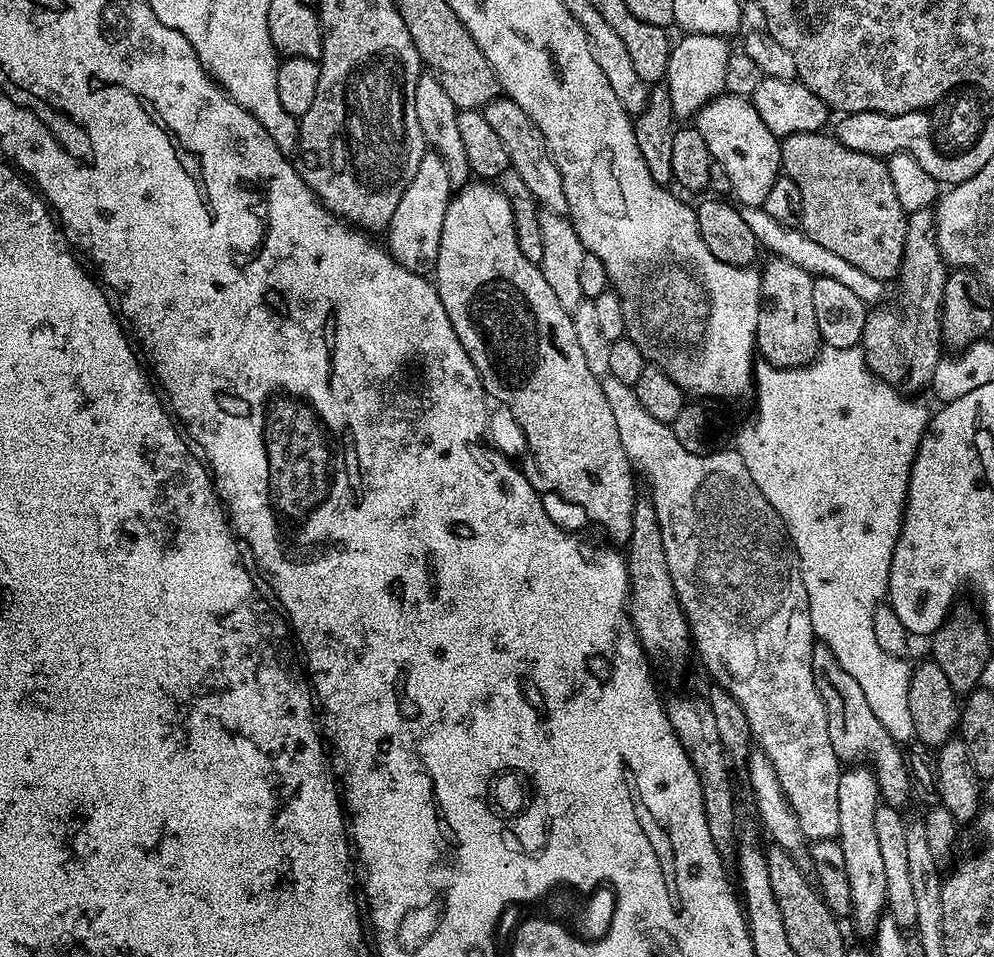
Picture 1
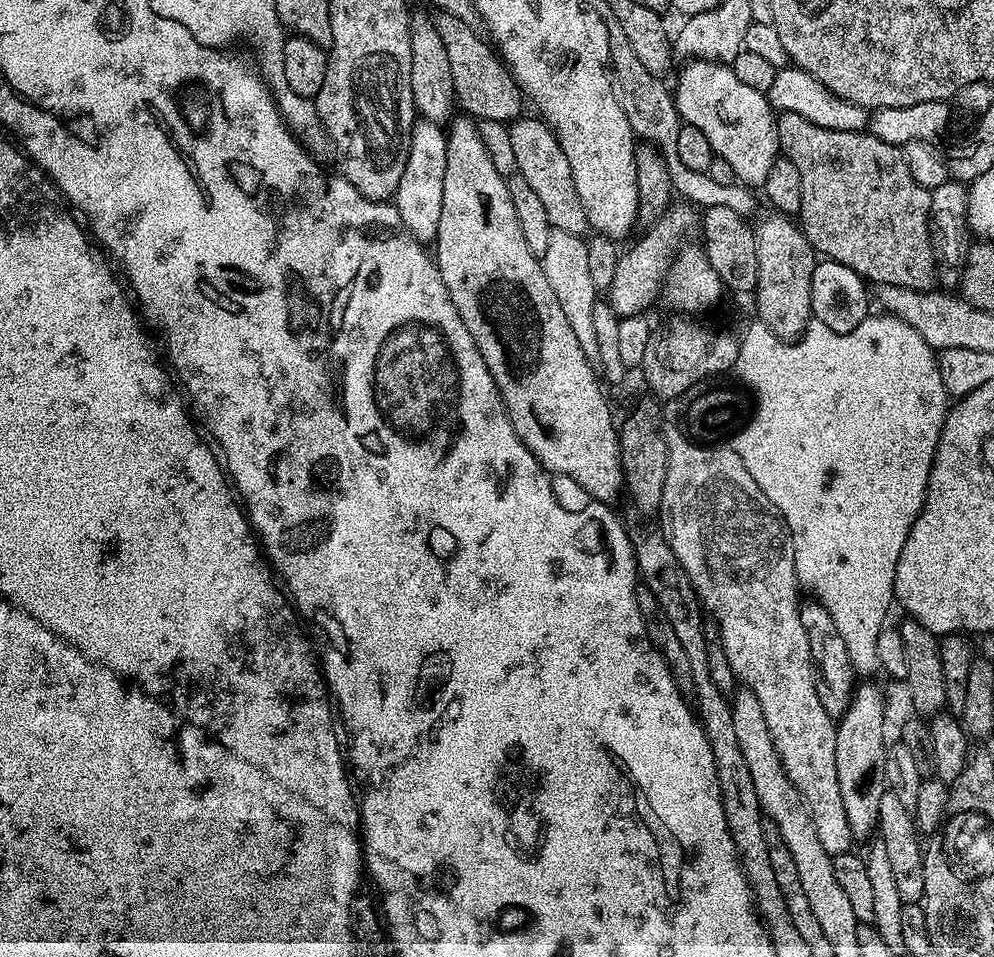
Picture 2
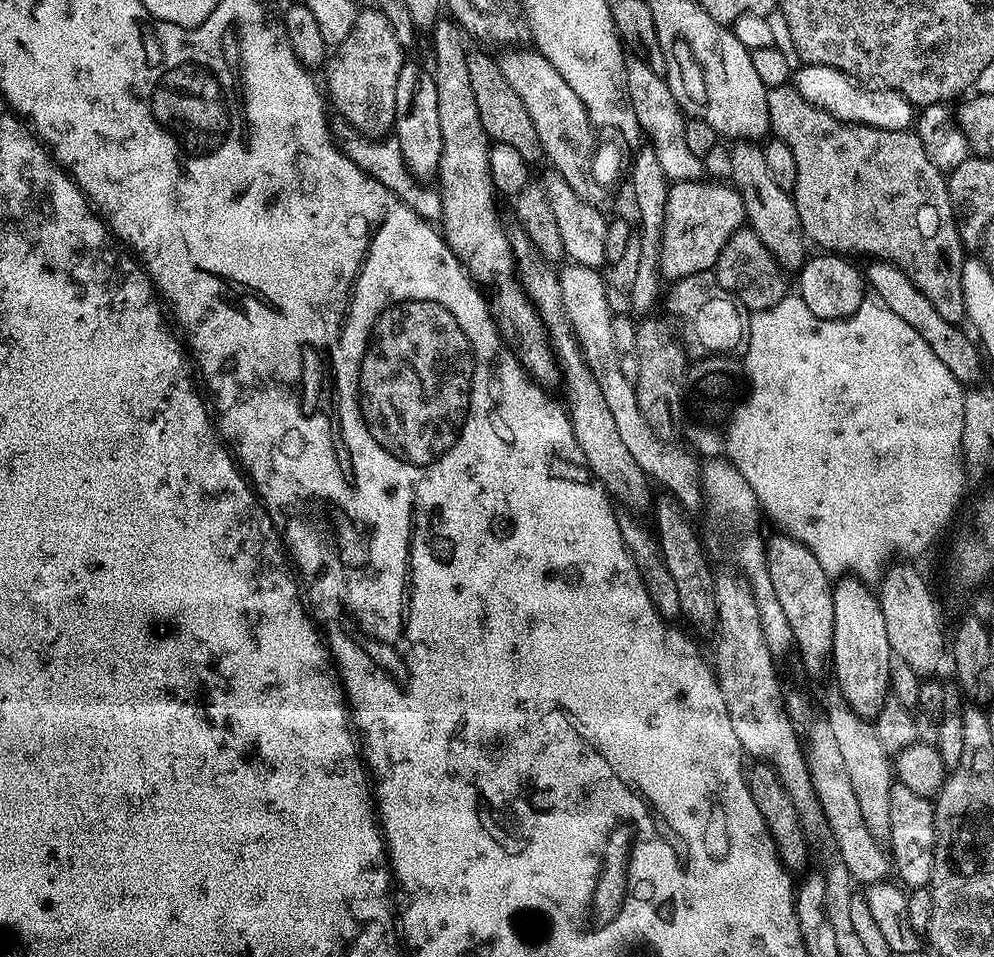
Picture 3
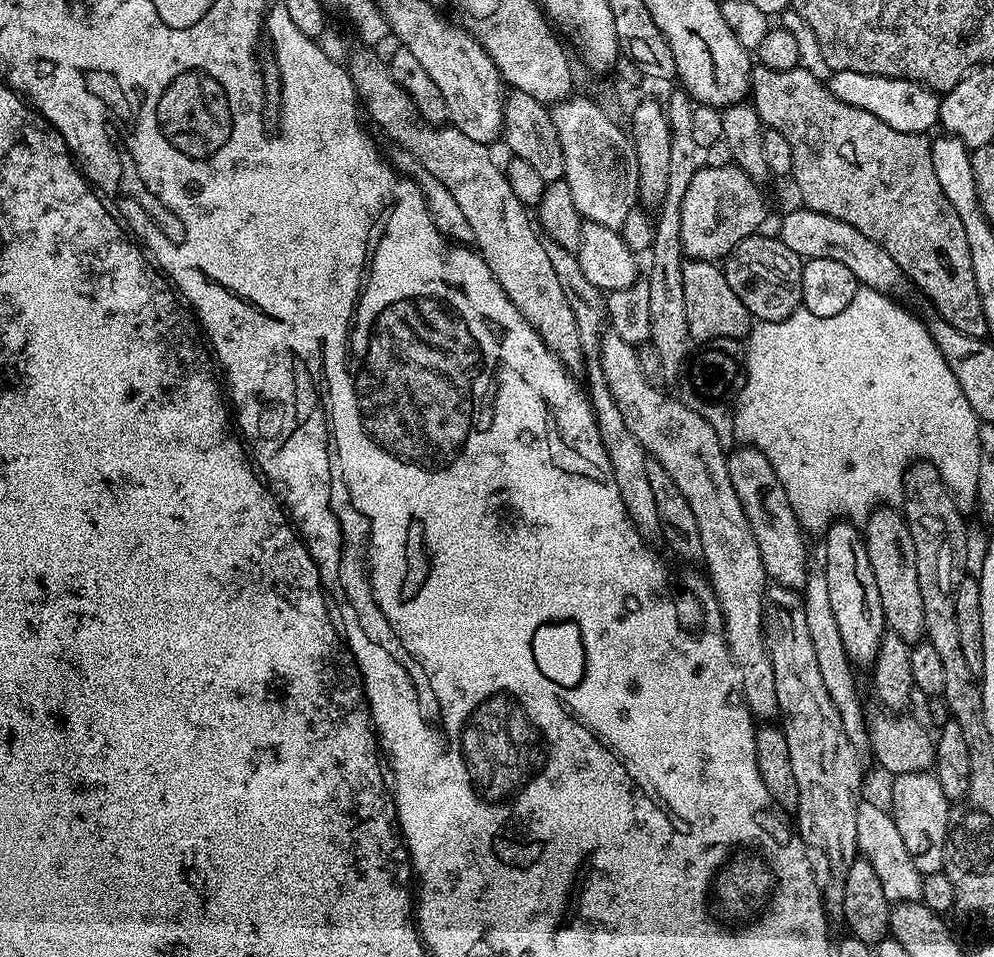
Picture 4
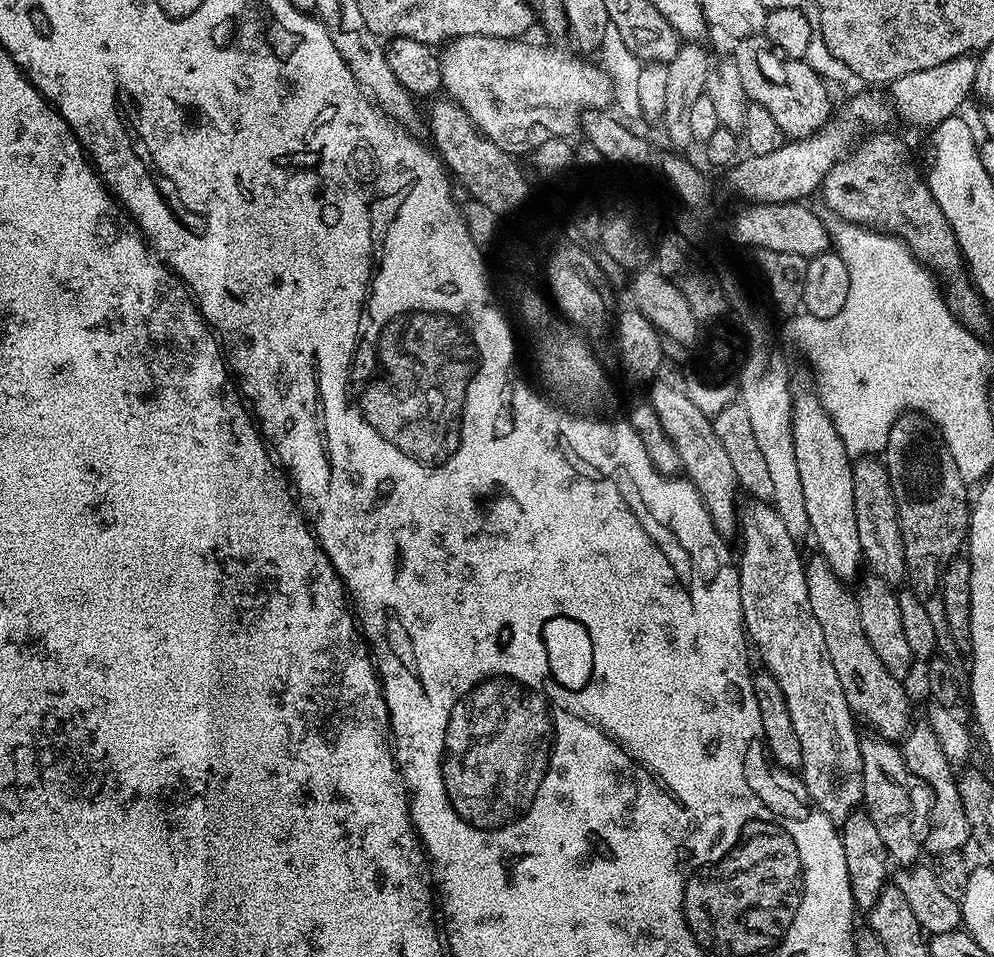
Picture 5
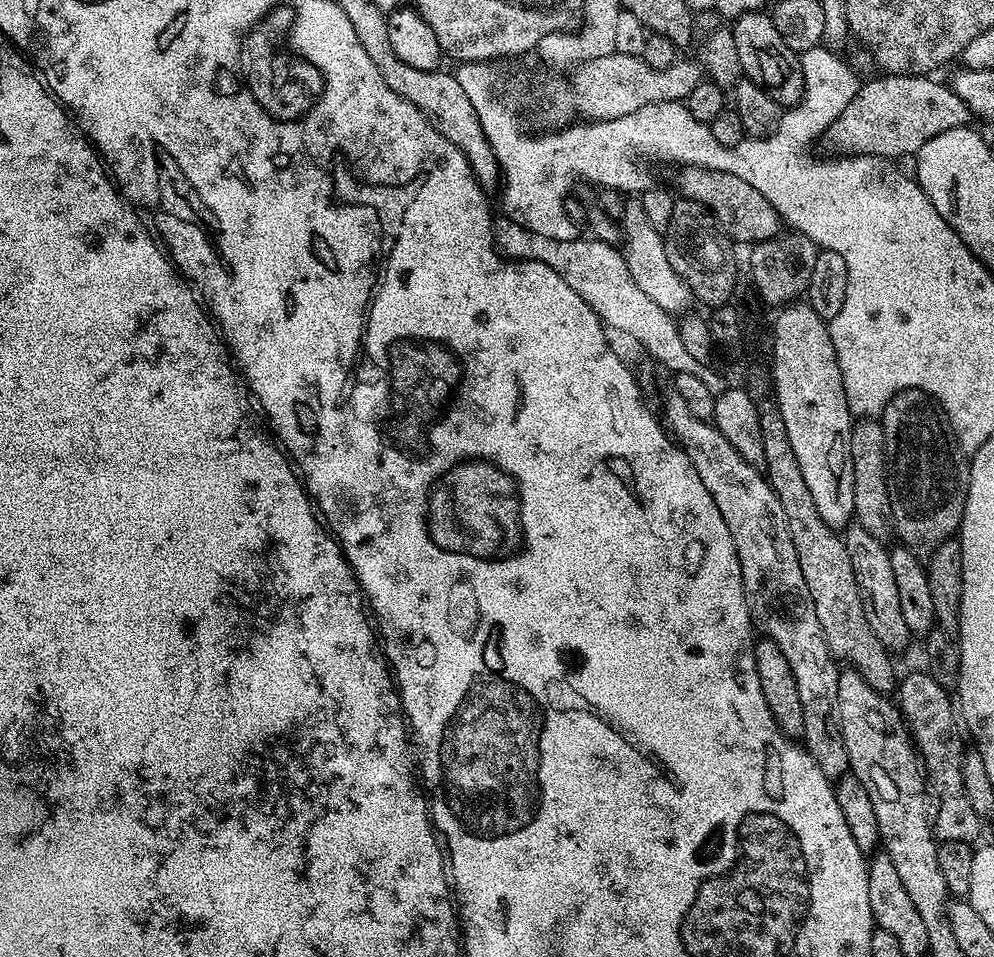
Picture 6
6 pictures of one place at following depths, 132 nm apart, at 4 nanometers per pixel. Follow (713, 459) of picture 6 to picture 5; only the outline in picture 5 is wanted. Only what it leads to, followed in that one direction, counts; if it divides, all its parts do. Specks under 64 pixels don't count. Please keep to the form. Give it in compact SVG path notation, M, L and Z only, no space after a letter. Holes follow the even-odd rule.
M749 502L750 504L742 508L738 516L738 541L740 540L740 552L738 548L738 567L740 569L740 593L742 594L742 610L744 611L744 627L751 643L760 651L760 656L764 659L763 667L774 678L778 678L778 686L782 688L782 698L786 698L786 707L790 710L790 719L794 722L794 731L798 734L798 742L802 742L802 766L799 768L799 775L804 781L804 788L808 791L808 799L822 809L833 822L843 822L851 812L857 811L861 807L864 798L864 783L862 782L862 754L860 753L861 737L856 736L857 721L852 712L848 709L846 694L842 694L842 685L838 683L838 674L834 674L834 666L830 663L830 657L826 650L826 641L823 638L822 629L818 626L818 621L811 613L810 602L807 598L807 580L805 570L805 557L800 557L798 542L790 538L786 531L786 526L782 523L782 518L778 518L776 509L766 502Z

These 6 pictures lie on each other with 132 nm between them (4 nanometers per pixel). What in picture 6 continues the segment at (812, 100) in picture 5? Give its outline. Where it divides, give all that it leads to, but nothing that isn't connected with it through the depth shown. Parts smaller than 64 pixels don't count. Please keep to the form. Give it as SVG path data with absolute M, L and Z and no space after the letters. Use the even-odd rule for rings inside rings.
M764 10L747 12L735 17L730 27L734 34L734 47L738 50L741 73L768 91L776 104L797 104L804 97L804 75L800 69L800 58L798 53L790 50L790 46L786 46L786 42L782 42L778 30L774 30L771 15Z

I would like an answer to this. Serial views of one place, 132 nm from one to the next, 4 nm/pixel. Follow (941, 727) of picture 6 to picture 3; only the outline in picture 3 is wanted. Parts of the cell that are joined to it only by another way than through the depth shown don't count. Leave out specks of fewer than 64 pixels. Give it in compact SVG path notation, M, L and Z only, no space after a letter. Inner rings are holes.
M898 782L890 790L890 864L895 879L905 889L928 888L934 874L934 846L936 845L936 809L933 801L912 793Z

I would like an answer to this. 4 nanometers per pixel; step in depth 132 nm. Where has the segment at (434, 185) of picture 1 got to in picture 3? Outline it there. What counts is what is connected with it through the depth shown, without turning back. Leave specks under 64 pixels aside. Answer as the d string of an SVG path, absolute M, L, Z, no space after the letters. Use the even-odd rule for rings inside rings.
M405 62L398 74L396 91L396 122L394 139L400 144L402 158L412 176L421 182L428 182L439 173L442 158L442 126L438 123L438 90L427 67L419 68L412 62Z

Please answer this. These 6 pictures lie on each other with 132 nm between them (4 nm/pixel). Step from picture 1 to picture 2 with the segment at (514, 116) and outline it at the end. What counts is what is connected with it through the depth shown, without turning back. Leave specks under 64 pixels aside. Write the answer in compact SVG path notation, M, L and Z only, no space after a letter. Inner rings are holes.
M535 115L526 116L511 121L509 127L517 173L526 178L526 182L530 182L532 189L537 192L555 231L583 237L589 231L590 225L586 210L578 198L578 190L574 188L574 174L570 174L570 162L566 162L566 154L562 154L562 146L552 125Z

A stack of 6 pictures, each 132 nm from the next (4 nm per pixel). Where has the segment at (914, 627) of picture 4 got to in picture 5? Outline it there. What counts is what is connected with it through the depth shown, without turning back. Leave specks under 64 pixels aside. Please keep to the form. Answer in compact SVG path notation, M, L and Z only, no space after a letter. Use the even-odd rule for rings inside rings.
M860 458L853 463L854 515L858 517L858 542L862 542L864 564L873 575L887 584L900 586L905 583L908 567L902 542L902 530L898 522L898 506L894 500L894 490L890 486L890 474L884 460L880 458Z

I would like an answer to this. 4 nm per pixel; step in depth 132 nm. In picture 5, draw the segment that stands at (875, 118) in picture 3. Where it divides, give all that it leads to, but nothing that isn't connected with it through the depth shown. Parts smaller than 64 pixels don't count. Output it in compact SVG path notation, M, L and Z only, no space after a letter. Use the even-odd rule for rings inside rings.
M971 55L959 56L950 62L942 62L942 66L930 66L930 70L918 70L914 74L906 74L892 81L890 91L894 101L894 112L908 124L916 128L931 130L946 118L957 115L961 111L964 99L973 95L976 85L976 60Z

